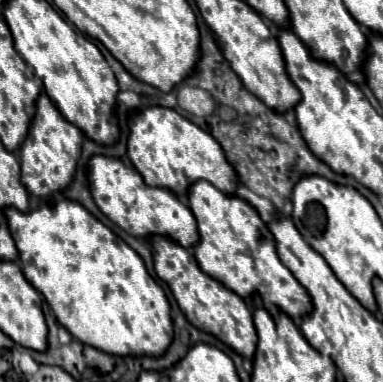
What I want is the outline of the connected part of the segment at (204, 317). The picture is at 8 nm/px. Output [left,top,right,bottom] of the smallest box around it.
[149,237,257,359]

